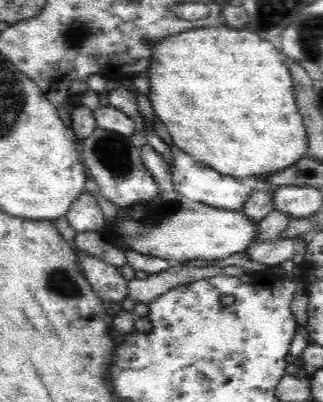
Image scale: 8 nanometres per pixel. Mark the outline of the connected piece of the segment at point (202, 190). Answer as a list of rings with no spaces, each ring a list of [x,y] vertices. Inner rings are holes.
[[[170,145],[170,150],[173,156],[173,163],[170,164],[173,173],[173,189],[181,193],[189,203],[199,202],[214,208],[240,210],[253,194],[257,182],[255,177],[238,179],[197,163],[174,145]]]

